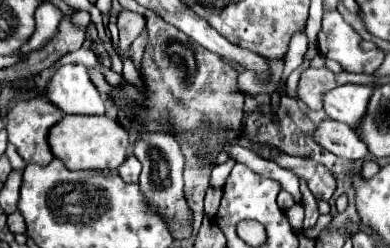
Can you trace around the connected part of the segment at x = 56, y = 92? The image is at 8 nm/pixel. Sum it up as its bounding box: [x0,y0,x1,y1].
[48,65,106,115]

